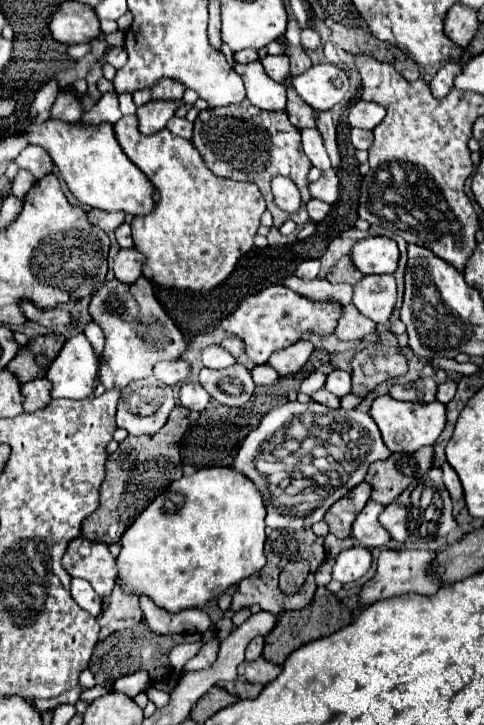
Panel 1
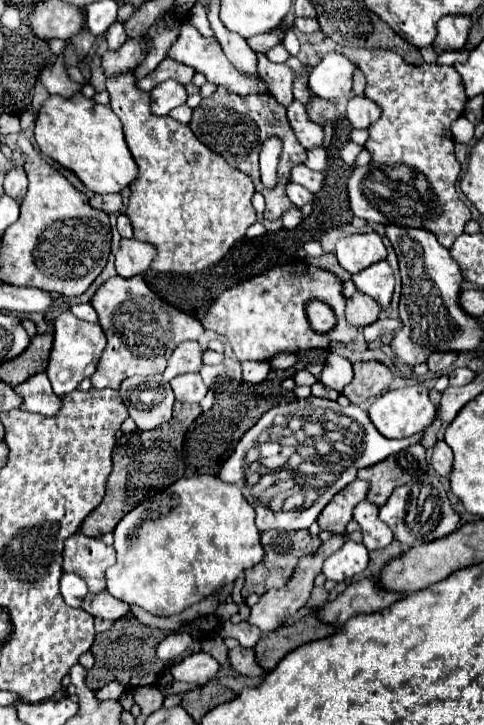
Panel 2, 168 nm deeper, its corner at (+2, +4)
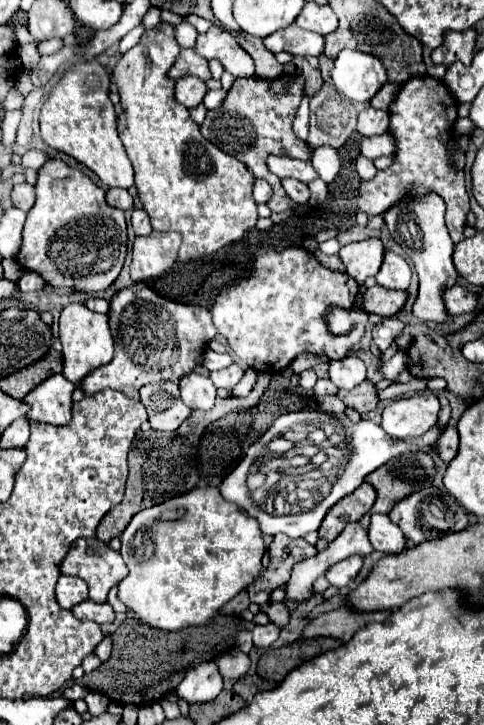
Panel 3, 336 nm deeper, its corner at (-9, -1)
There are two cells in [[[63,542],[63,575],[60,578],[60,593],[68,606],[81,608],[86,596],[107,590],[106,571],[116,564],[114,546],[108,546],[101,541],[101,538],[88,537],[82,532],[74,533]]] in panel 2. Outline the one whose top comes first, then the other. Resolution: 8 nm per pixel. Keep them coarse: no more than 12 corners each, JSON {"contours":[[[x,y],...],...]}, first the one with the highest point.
{"contours":[[[74,533],[62,570],[84,579],[89,594],[107,590],[114,546]],[[63,572],[60,593],[65,603],[81,608],[89,595],[84,579]]]}

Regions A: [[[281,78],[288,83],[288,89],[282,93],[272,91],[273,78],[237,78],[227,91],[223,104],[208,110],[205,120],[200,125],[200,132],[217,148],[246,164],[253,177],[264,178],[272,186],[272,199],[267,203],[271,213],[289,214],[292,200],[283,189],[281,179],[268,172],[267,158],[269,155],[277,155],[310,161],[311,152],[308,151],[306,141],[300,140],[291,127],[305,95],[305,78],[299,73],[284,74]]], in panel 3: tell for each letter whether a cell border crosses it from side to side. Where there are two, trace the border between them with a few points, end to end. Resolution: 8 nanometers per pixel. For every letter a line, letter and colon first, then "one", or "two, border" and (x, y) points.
A: one

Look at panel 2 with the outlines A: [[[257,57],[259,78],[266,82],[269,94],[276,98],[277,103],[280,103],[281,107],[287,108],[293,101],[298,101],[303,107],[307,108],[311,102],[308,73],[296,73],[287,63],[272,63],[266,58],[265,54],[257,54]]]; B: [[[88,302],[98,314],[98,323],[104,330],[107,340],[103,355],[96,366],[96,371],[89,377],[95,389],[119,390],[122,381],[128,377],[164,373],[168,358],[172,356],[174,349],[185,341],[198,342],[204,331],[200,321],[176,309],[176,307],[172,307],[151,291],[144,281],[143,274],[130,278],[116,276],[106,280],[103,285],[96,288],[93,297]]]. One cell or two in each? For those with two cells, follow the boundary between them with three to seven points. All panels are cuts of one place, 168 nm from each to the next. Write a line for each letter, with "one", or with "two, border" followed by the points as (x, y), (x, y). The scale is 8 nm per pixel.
A: two, border (295, 72), (292, 76), (292, 95), (295, 100)
B: one

